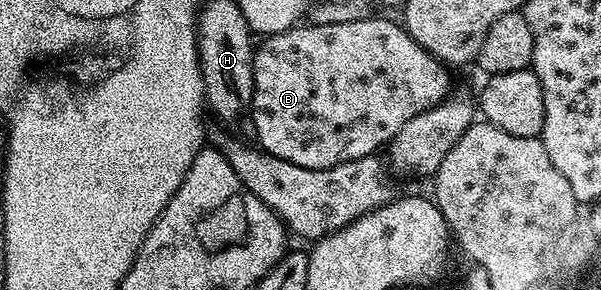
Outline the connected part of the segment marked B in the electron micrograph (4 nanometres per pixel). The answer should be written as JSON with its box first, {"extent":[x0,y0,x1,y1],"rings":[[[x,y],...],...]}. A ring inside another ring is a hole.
{"extent":[249,17,451,171],"rings":[[[373,17],[366,20],[347,21],[332,25],[299,25],[289,31],[281,31],[275,35],[265,36],[257,44],[254,53],[254,92],[250,102],[249,114],[254,115],[254,131],[258,134],[257,146],[268,155],[274,155],[284,161],[292,161],[301,167],[311,167],[317,171],[325,167],[335,167],[365,155],[373,155],[378,146],[389,144],[397,131],[417,114],[424,113],[429,107],[434,107],[451,94],[450,75],[447,64],[424,50],[418,42],[407,33],[405,26],[393,23],[390,19]]]}

